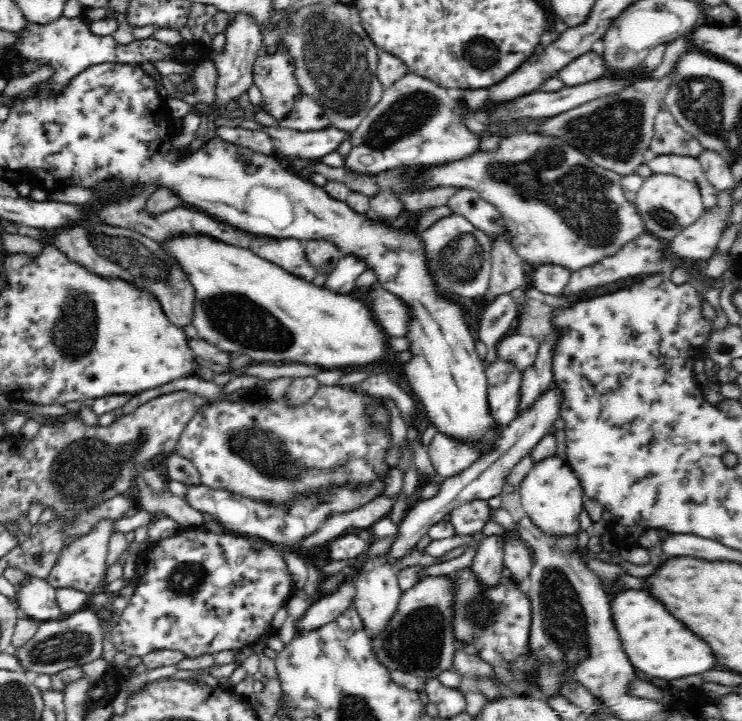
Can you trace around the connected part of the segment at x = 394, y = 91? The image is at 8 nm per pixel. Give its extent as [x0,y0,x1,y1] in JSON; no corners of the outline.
[344,73,480,175]

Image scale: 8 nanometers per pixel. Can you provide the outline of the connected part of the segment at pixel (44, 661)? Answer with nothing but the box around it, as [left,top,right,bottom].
[16,607,103,675]

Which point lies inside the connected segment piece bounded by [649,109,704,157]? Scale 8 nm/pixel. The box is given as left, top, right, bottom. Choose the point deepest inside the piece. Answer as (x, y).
(669, 138)

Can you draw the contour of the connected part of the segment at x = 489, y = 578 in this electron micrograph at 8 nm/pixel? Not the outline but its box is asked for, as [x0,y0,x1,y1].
[471,535,505,588]

